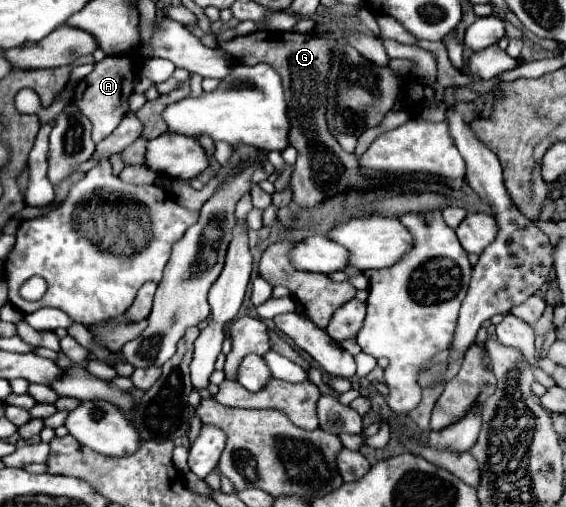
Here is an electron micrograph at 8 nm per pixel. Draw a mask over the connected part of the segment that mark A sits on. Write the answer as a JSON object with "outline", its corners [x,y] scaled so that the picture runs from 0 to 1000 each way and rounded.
{"outline":[[[189,110],[186,118],[171,122],[166,138],[140,162],[140,174],[133,178],[133,205],[143,213],[150,229],[157,229],[164,245],[164,280],[175,284],[186,276],[217,237],[217,229],[228,221],[228,189],[235,185],[235,162],[242,146],[242,130],[224,110]]]}

